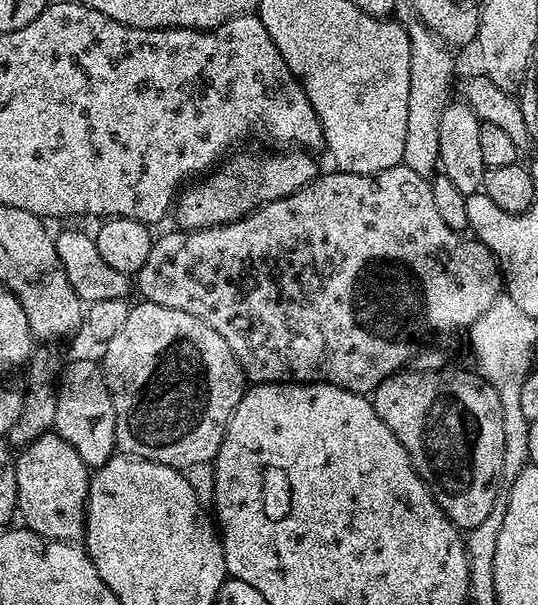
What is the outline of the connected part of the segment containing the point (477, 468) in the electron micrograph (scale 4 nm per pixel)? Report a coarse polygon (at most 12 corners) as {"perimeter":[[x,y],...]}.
{"perimeter":[[393,373],[376,415],[460,531],[499,504],[500,397]]}

